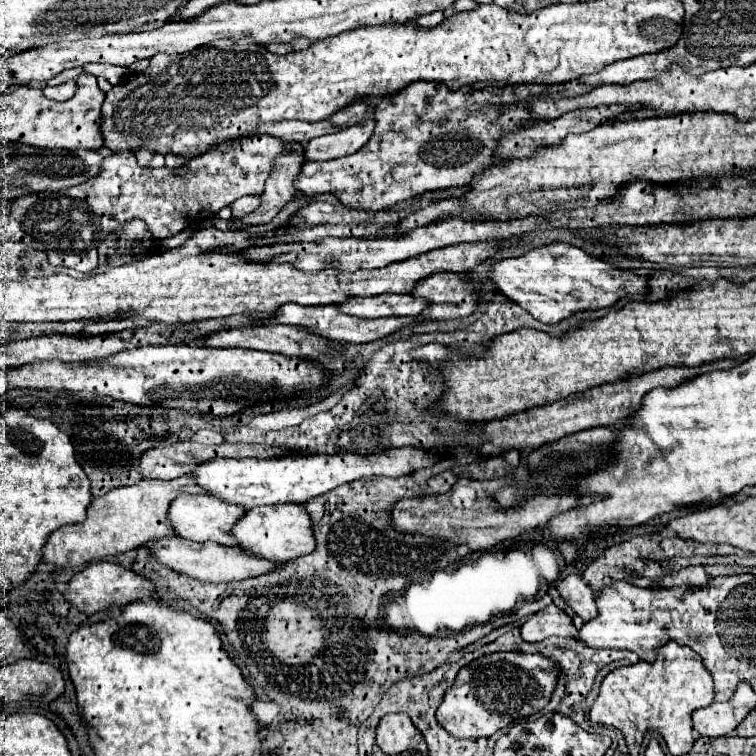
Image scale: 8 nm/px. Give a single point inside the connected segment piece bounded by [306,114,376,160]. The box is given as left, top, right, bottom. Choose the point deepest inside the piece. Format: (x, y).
(338, 144)

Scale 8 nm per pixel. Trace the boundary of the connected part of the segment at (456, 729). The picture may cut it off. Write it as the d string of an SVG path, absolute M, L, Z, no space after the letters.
M494 652L480 656L458 672L436 710L436 720L456 738L490 738L500 728L540 712L550 702L558 672L556 662L542 654Z

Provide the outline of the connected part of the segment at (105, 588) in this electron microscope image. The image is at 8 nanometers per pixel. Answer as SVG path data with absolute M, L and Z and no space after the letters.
M110 562L90 564L86 570L74 574L72 580L68 582L68 590L62 592L62 596L66 598L68 604L76 606L80 612L86 612L86 614L100 612L100 610L108 608L110 604L126 606L128 602L150 596L150 594L152 594L152 584L146 578L142 578L142 576L134 574L132 570L126 570L118 564L110 564Z

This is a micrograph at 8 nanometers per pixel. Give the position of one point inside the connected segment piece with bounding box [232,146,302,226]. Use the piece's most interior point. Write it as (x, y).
(280, 189)

